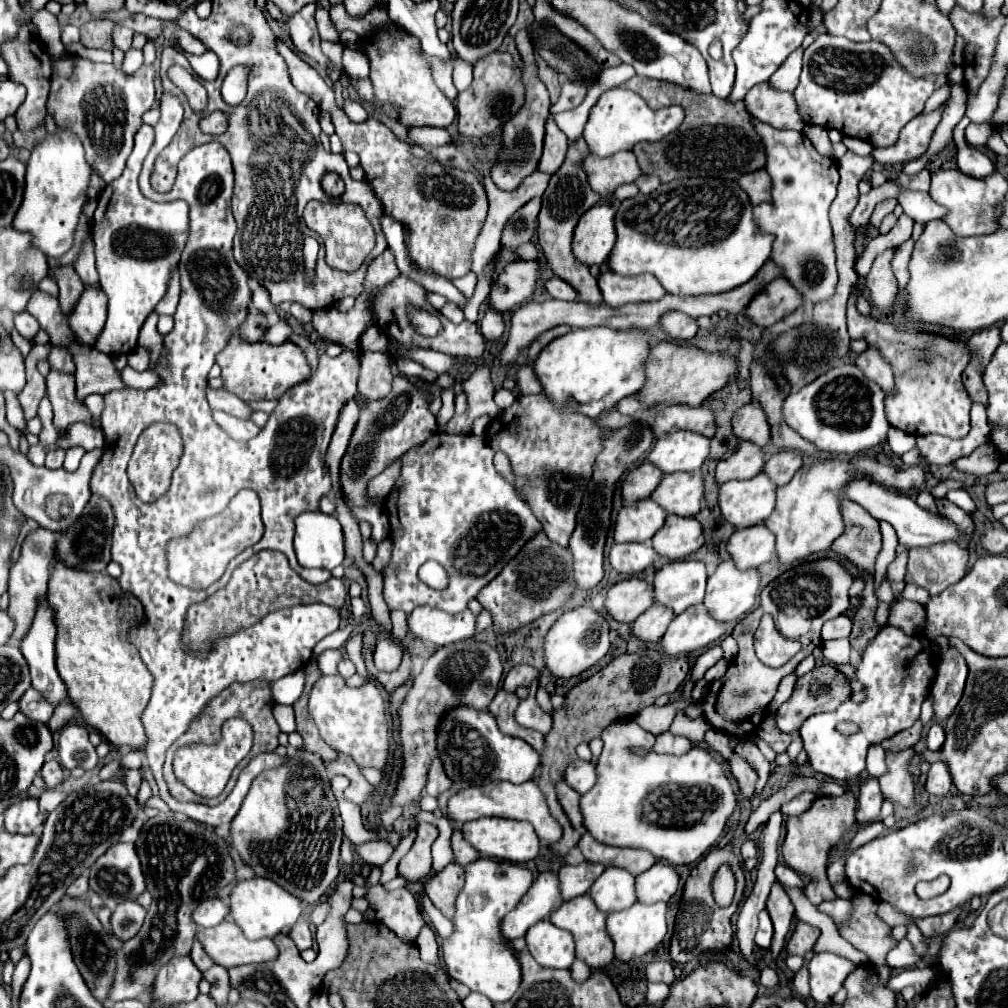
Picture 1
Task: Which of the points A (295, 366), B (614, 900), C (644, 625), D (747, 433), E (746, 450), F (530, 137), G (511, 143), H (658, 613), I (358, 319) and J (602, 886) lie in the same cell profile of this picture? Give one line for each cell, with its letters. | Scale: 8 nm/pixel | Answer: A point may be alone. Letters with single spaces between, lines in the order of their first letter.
A
B J
C H
D
E
F G
I

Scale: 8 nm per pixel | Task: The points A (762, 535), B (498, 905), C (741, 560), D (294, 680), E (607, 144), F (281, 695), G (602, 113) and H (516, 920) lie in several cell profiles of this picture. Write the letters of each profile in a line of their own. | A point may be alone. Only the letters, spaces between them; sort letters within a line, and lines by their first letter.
A C
B
D F
E G
H

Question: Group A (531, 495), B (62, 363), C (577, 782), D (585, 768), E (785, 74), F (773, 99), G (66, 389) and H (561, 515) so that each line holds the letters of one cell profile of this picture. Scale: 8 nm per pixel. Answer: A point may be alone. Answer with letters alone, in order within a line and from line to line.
A H
B
C D
E
F
G

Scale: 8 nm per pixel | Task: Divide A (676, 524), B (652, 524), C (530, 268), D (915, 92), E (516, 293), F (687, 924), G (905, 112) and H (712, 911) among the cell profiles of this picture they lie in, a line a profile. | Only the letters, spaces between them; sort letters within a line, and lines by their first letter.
A
B
C E
D G
F H

